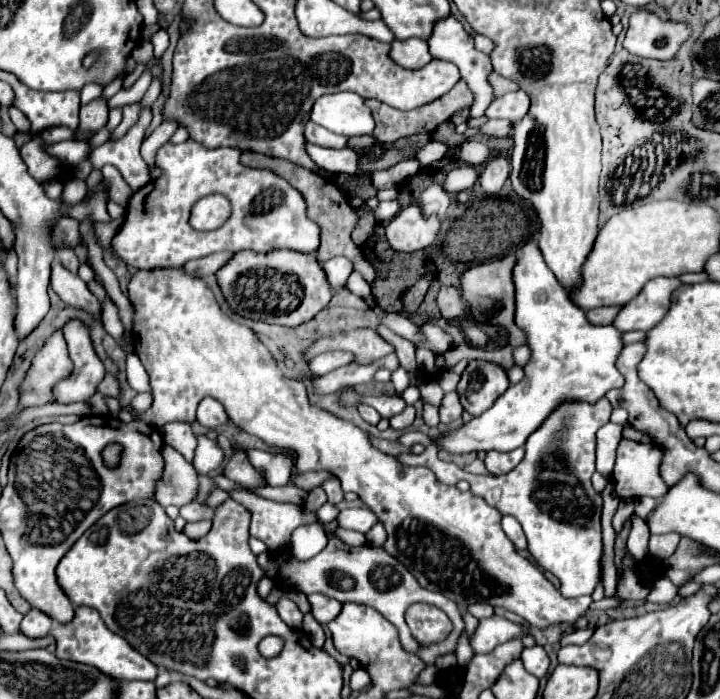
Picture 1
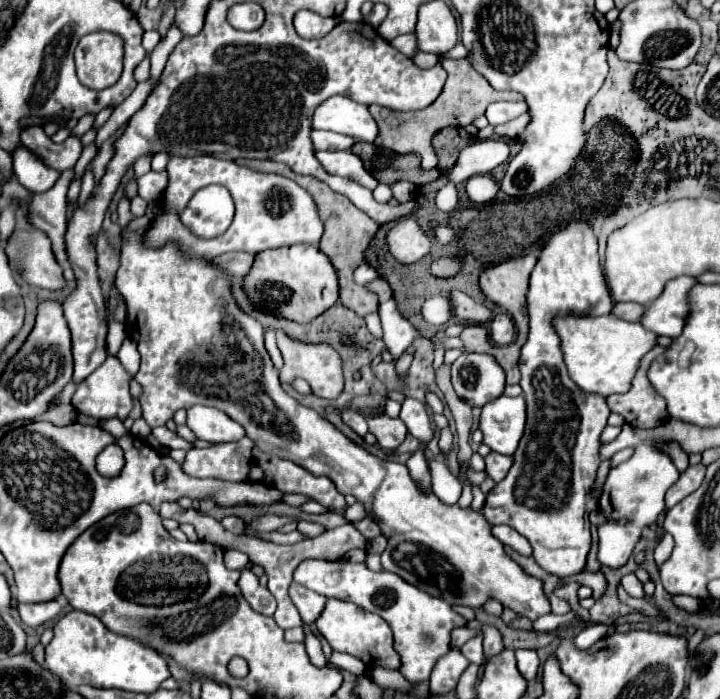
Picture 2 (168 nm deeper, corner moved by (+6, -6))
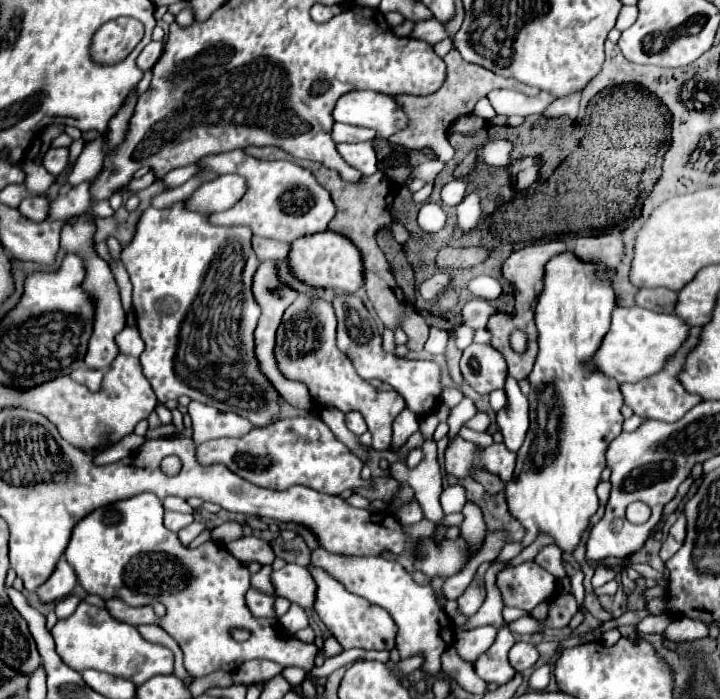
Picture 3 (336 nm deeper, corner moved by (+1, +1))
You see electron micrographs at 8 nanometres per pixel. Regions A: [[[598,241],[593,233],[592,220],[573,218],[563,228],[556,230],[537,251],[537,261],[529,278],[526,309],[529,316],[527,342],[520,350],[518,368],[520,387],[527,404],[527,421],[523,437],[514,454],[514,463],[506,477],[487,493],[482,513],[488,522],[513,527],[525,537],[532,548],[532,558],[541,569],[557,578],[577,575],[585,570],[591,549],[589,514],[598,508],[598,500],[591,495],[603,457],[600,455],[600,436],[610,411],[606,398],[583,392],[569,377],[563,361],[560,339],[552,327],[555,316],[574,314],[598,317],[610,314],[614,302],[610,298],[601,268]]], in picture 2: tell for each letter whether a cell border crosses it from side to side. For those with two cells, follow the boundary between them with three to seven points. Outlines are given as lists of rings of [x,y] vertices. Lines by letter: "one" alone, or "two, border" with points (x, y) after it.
A: one

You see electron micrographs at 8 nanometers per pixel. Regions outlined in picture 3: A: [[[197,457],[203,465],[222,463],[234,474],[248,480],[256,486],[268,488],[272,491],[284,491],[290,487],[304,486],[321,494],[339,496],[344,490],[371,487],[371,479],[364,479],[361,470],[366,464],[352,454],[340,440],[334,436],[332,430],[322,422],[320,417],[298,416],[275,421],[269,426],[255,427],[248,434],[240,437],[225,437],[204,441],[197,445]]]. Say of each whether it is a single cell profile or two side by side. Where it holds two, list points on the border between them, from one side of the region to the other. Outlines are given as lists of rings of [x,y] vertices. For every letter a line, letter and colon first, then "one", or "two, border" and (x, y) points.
A: one

